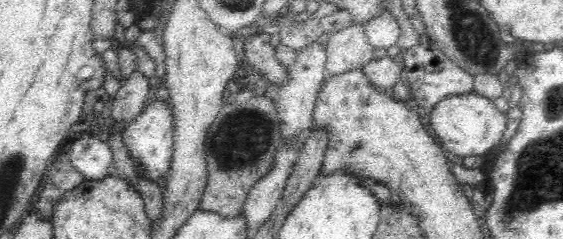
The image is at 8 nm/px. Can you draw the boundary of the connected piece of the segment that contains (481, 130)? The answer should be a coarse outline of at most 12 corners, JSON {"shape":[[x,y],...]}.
{"shape":[[475,93],[441,100],[429,120],[449,155],[490,157],[507,115]]}

